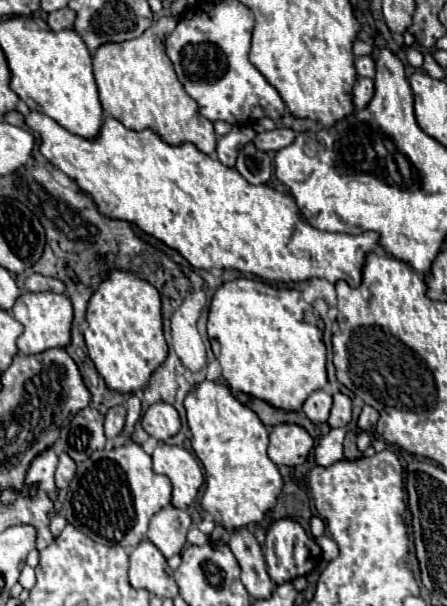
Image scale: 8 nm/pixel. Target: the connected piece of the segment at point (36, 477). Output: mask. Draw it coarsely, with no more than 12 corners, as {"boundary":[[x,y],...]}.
{"boundary":[[54,449],[34,459],[26,481],[52,493],[56,457]]}

